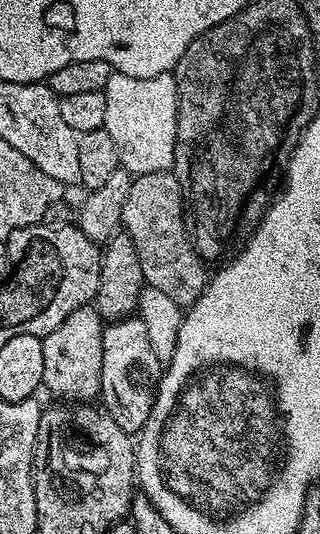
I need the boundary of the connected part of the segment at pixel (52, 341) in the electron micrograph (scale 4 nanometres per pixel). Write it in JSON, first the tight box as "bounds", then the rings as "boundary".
{"bounds":[42,304,105,404],"boundary":[[[89,304],[70,312],[54,332],[42,339],[43,389],[53,394],[53,399],[67,400],[72,404],[88,404],[100,393],[102,380],[102,336],[105,319],[95,305]]]}

